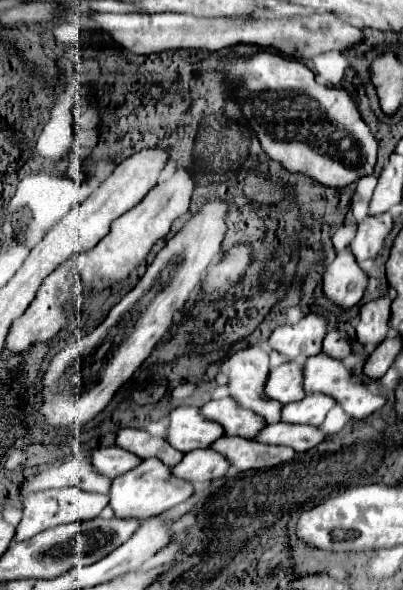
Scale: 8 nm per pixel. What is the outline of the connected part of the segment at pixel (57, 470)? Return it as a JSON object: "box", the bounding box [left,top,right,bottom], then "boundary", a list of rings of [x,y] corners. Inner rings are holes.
{"box":[19,456,109,494],"boundary":[[[71,456],[63,464],[55,464],[43,472],[37,472],[33,476],[27,476],[19,484],[21,494],[29,494],[35,490],[45,488],[63,488],[63,486],[77,486],[87,492],[109,492],[109,478],[97,474],[89,462],[81,456]]]}

